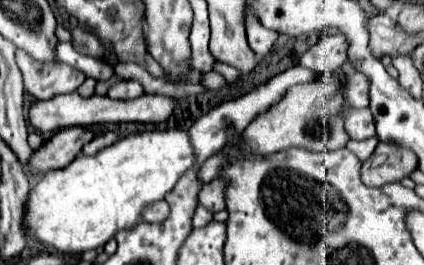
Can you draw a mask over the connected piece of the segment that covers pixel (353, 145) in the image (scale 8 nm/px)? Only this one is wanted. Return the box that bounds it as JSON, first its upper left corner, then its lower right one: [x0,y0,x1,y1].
[347,137,379,161]

